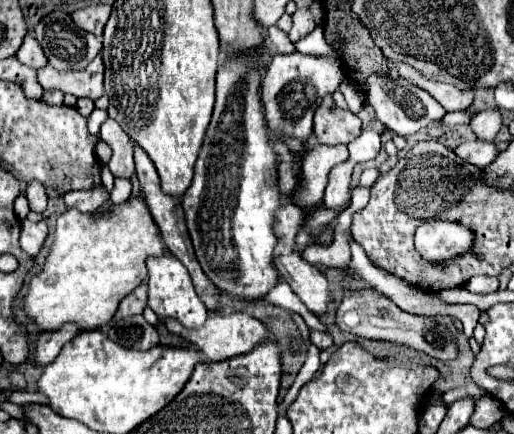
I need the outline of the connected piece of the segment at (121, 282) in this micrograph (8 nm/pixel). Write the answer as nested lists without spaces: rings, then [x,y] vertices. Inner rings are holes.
[[[130,197],[126,205],[112,205],[108,211],[80,213],[68,209],[58,217],[56,239],[46,265],[30,283],[24,311],[42,331],[76,323],[94,329],[108,323],[118,303],[146,279],[146,259],[164,255],[164,243],[146,211],[142,197]]]

